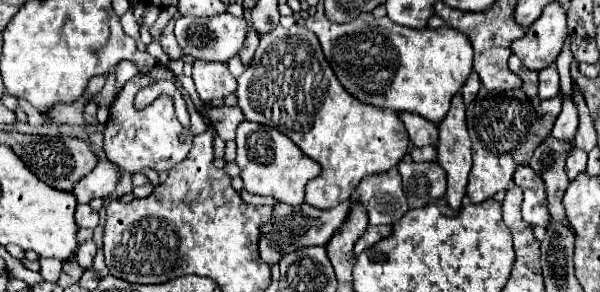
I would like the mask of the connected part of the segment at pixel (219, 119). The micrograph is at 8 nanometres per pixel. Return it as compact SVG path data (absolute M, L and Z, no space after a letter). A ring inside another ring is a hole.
M204 103L204 109L200 111L200 115L210 121L218 133L218 137L222 137L224 141L230 141L236 137L236 129L238 125L244 121L244 115L240 111L240 107L212 107L210 103Z

